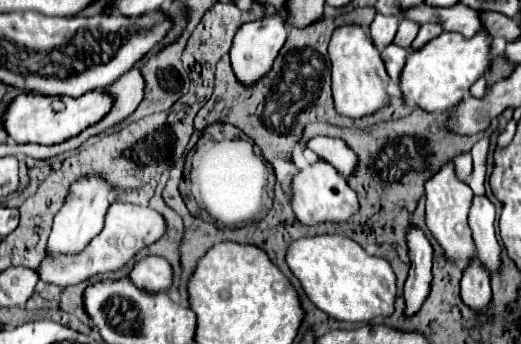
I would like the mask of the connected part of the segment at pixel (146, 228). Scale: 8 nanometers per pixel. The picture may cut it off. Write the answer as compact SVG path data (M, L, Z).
M113 201L105 213L103 229L99 231L99 235L95 239L91 239L91 245L87 245L83 251L79 251L79 255L45 253L43 265L39 265L39 269L35 269L35 273L45 283L67 287L67 285L81 283L83 279L89 279L89 277L99 275L99 273L117 271L125 263L133 261L137 251L149 247L155 239L159 239L165 233L165 229L167 229L165 219L157 211L153 211L149 207Z

